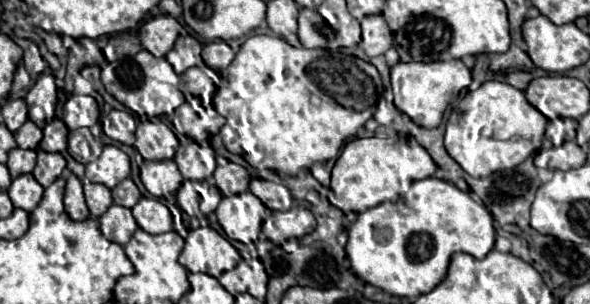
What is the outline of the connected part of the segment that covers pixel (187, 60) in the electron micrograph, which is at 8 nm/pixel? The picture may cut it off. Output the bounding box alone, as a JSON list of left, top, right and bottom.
[165,33,221,83]

